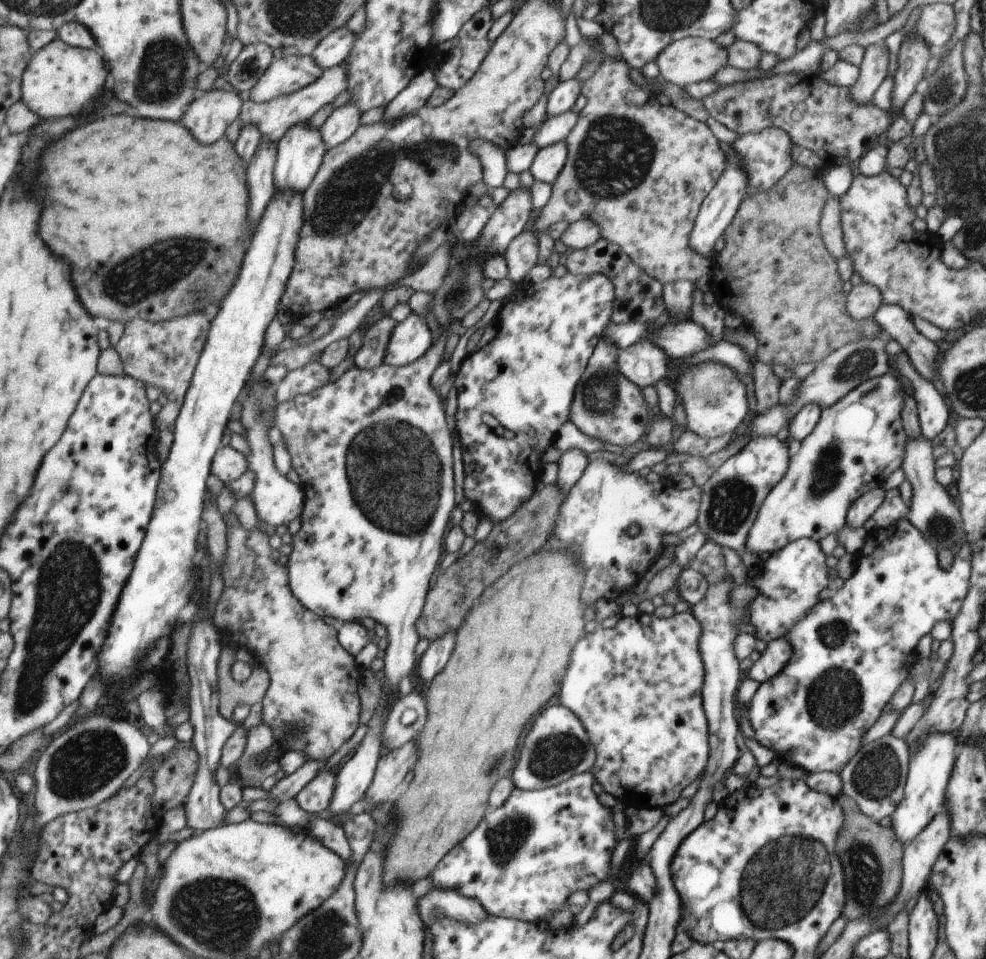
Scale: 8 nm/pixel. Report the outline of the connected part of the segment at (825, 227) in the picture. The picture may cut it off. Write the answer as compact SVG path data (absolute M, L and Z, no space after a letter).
M830 195L820 217L820 233L825 247L832 256L841 259L847 254L840 224L840 197Z

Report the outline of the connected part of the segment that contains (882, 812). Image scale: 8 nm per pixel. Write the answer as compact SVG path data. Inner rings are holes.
M892 735L884 736L884 738L866 744L838 772L842 778L842 793L852 797L859 809L875 821L880 822L882 818L892 816L904 798L904 787L908 772L906 752L907 742Z

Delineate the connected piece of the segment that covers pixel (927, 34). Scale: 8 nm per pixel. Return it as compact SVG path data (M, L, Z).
M937 2L924 5L920 20L913 30L926 42L926 46L939 48L952 40L956 29L956 12L953 5Z

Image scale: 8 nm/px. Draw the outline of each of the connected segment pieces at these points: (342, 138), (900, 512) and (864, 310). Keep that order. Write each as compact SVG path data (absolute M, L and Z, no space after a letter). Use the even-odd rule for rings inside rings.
M351 101L336 109L335 115L322 127L329 150L348 142L354 136L354 132L360 126L361 117L362 112L358 104L352 104Z
M891 489L885 493L883 504L878 507L864 525L869 535L875 530L890 527L897 523L898 520L905 519L907 514L908 508L905 506L902 498L900 498L899 489Z
M862 282L848 289L846 304L854 320L873 318L883 302L881 290L873 284Z

